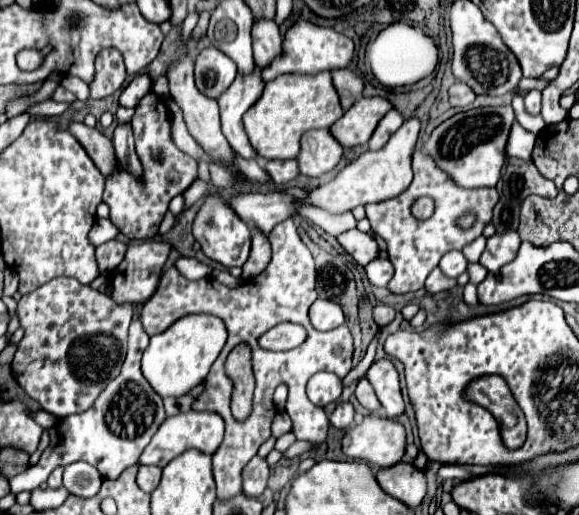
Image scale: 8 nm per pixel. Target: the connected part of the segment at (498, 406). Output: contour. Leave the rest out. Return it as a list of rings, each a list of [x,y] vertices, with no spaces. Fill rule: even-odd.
[[[487,375],[475,379],[467,389],[467,399],[479,403],[495,415],[505,447],[519,449],[525,443],[527,423],[503,377]]]

